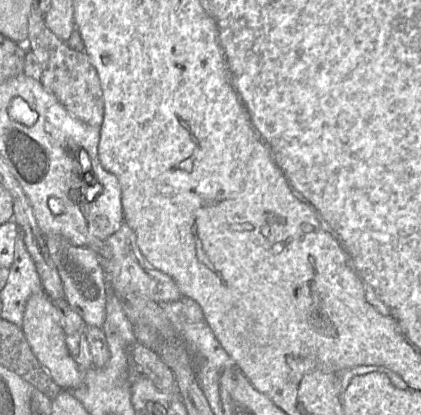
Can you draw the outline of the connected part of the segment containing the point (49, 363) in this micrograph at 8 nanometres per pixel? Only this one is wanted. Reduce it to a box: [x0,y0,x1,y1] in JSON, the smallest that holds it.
[22,291,84,390]

